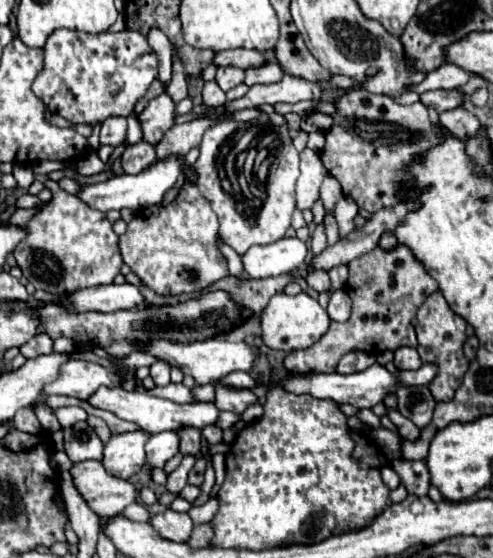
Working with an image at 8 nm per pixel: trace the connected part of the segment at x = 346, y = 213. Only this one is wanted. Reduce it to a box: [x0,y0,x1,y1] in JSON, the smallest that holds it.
[334,197,360,237]

